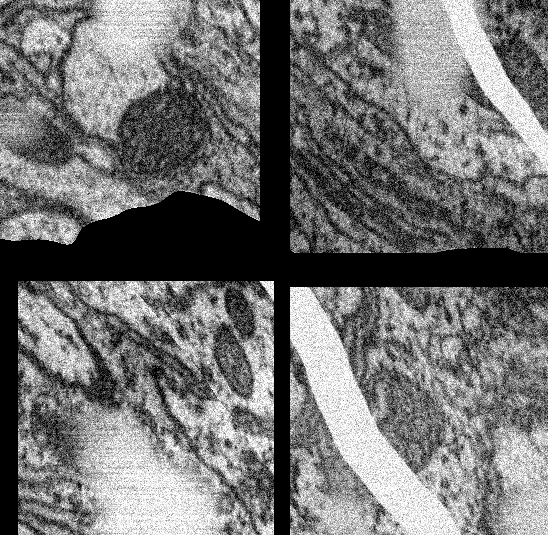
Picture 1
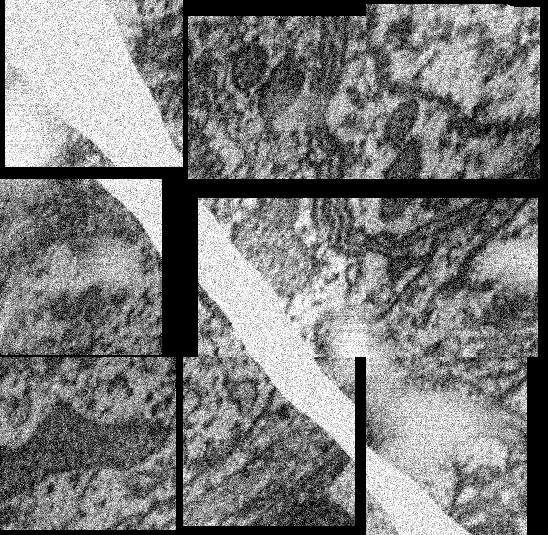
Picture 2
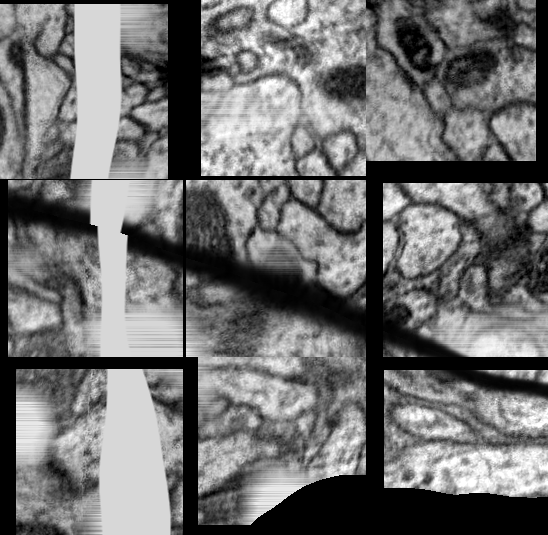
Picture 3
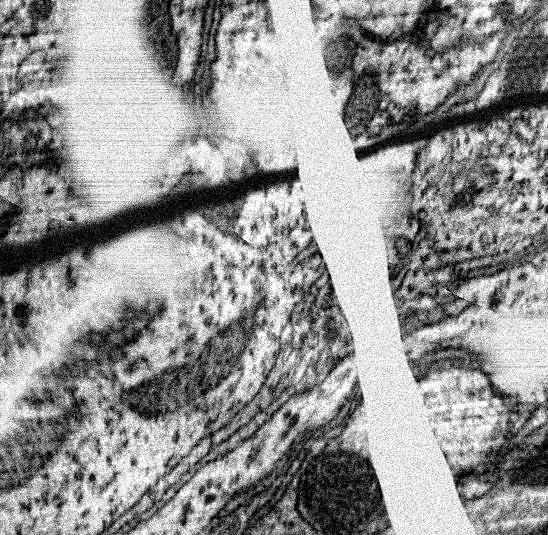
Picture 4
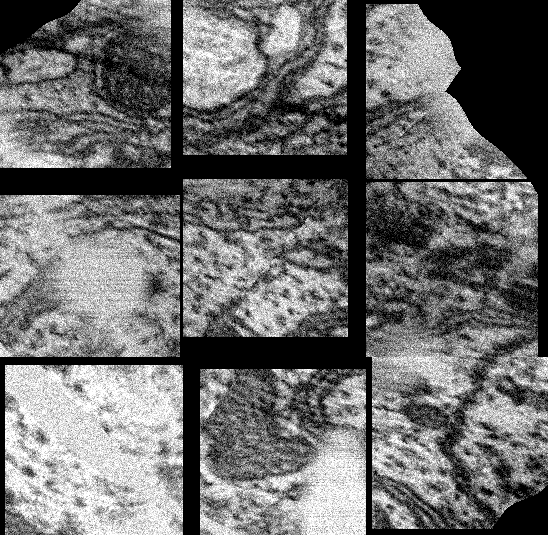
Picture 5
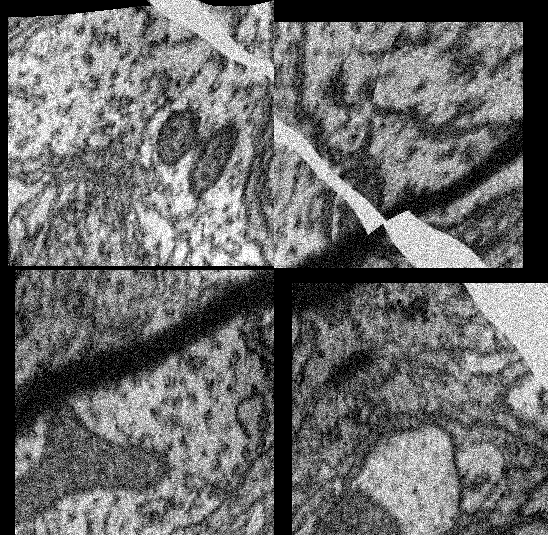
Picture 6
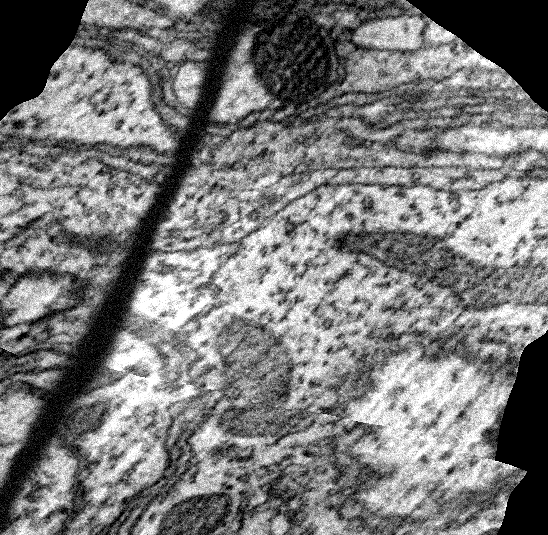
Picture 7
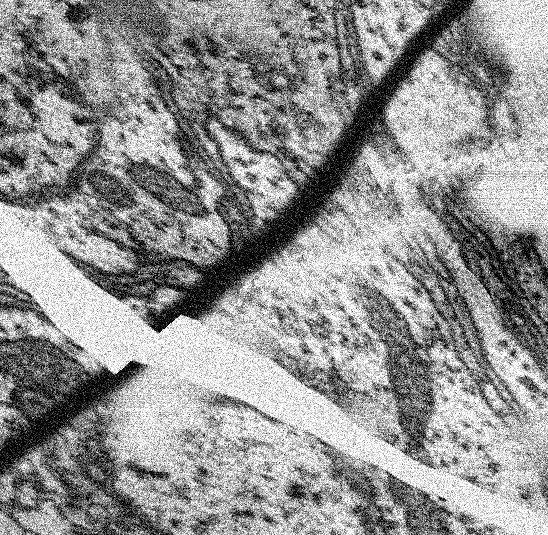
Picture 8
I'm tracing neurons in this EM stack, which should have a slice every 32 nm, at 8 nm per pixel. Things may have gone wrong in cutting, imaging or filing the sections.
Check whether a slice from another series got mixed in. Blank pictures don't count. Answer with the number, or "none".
3

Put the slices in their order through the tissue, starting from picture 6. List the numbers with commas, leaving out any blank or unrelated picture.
6, 2, 1, 7, 5, 8, 4

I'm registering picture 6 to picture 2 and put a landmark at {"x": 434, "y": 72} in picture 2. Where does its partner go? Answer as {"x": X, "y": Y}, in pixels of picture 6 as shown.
{"x": 390, "y": 83}

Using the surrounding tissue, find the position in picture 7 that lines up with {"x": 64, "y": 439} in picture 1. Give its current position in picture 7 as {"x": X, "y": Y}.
{"x": 98, "y": 228}

